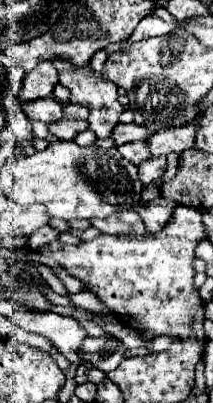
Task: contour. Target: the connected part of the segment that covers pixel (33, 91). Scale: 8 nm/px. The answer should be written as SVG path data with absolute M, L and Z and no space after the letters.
M50 61L40 63L38 67L34 67L34 71L28 71L24 75L22 91L20 91L18 99L22 103L26 103L26 101L50 97L54 87L56 87L56 83L58 83L58 71L54 69L54 65Z

